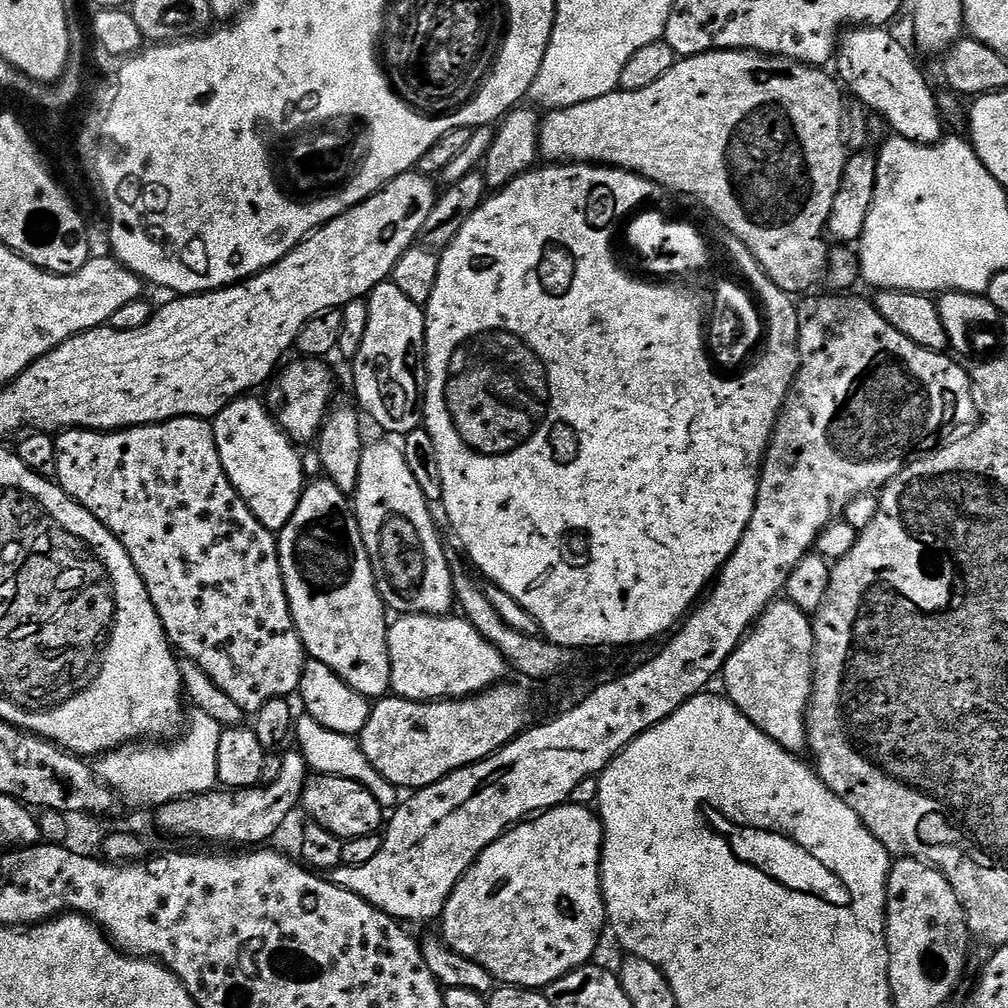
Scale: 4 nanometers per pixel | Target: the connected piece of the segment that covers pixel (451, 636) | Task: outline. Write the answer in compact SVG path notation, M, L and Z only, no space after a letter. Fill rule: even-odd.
M405 613L393 619L388 626L388 657L391 691L404 700L455 700L461 696L475 696L477 692L503 681L504 672L509 671L500 651L486 642L469 620L454 614Z

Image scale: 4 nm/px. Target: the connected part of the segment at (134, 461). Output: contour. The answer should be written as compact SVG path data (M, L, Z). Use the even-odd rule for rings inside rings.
M180 416L177 420L164 420L161 424L141 424L138 428L125 428L114 432L93 432L86 428L69 428L55 437L56 442L56 474L64 493L72 500L78 501L94 518L98 518L122 542L122 546L130 554L146 590L156 607L158 618L168 636L168 642L183 659L192 660L202 666L205 676L209 676L245 714L255 714L271 699L291 697L297 691L303 666L306 661L304 643L292 621L292 611L288 605L286 586L282 578L280 565L280 545L277 533L271 532L242 502L238 490L230 482L226 470L222 466L222 458L218 454L216 435L212 424L199 416Z

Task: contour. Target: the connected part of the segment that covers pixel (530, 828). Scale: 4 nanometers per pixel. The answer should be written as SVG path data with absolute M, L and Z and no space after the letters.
M569 802L559 804L557 808L545 808L543 812L511 827L504 835L499 836L494 843L489 845L480 857L475 860L456 884L450 898L444 904L444 933L442 939L448 947L462 954L467 960L481 964L491 974L493 981L501 985L517 984L519 988L534 988L543 990L553 984L562 974L589 963L596 952L596 943L600 940L600 931L606 928L606 913L604 911L604 895L600 893L600 850L604 838L604 825L595 811L583 808L580 804Z

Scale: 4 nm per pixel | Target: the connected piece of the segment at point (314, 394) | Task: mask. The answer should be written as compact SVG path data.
M289 359L267 381L268 396L266 395L266 403L269 412L279 422L285 434L297 445L303 446L307 440L308 443L315 441L316 437L320 435L321 426L324 425L326 409L329 407L328 387L332 384L332 372L324 365L327 363L323 359L295 359L292 361Z

